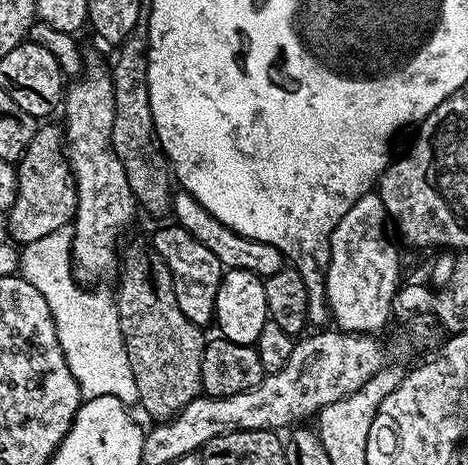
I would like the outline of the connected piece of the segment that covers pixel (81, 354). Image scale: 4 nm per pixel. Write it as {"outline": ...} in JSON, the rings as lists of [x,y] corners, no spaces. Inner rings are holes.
{"outline":[[[67,224],[23,246],[18,253],[19,276],[38,287],[42,299],[46,299],[46,307],[50,307],[50,315],[58,331],[58,343],[66,359],[66,367],[70,367],[70,375],[74,375],[78,383],[81,398],[114,395],[114,399],[123,405],[135,406],[140,400],[138,383],[134,383],[134,371],[126,355],[116,302],[109,294],[107,297],[104,293],[95,293],[92,290],[95,288],[85,287],[78,280],[72,260],[75,234],[75,228]]]}

